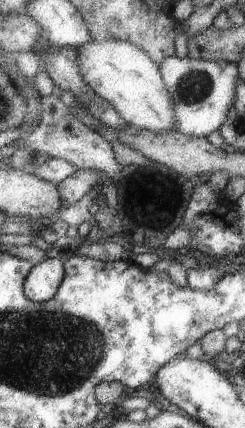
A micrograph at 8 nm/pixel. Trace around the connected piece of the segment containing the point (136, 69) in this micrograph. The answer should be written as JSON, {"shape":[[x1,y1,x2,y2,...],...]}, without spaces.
{"shape":[[114,38,93,40,79,50,82,75,99,96,113,104,123,120,141,130,175,131,174,96,163,78,160,65,148,52,136,44]]}

